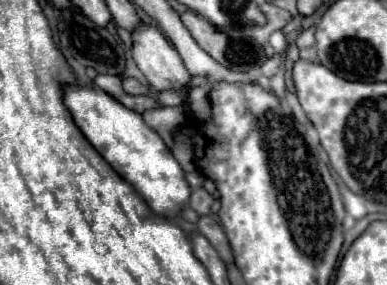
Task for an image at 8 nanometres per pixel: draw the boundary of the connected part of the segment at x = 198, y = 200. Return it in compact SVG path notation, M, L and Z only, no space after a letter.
M195 188L195 190L191 192L189 206L191 206L197 214L209 214L211 202L213 202L213 196L211 196L205 188Z

